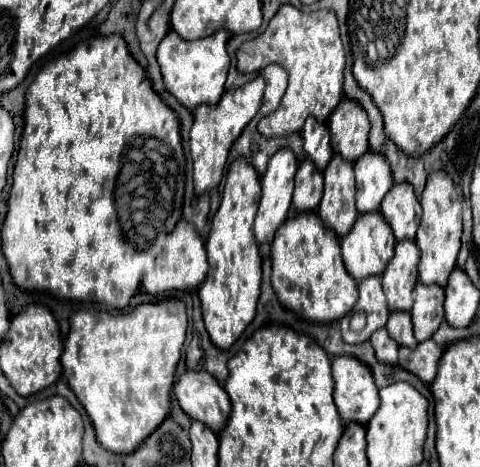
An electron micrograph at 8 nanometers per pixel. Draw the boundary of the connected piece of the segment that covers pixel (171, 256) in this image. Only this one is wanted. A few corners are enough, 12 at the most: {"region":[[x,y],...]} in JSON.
{"region":[[181,219],[141,287],[161,297],[205,281],[207,251]]}

